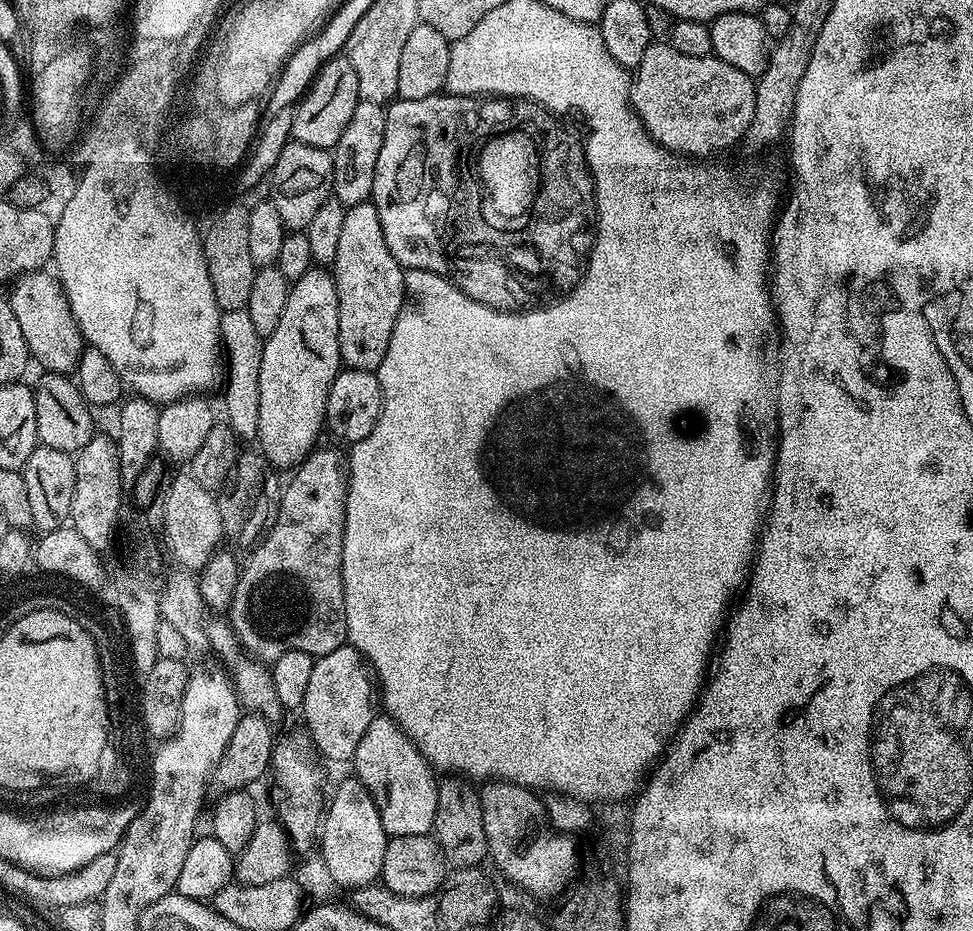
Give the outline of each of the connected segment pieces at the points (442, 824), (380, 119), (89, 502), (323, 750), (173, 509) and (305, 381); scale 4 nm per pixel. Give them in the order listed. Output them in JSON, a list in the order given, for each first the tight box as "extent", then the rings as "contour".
[{"extent":[432,774,489,869],"contour":[[[444,774],[439,777],[436,789],[438,790],[438,810],[434,818],[432,832],[437,844],[440,845],[444,859],[449,865],[457,869],[471,868],[483,865],[485,856],[489,855],[486,842],[486,826],[482,822],[482,802],[477,785],[471,779],[459,774]]]},{"extent":[332,99,386,209],"contour":[[[361,99],[358,106],[354,106],[354,115],[332,152],[332,196],[341,200],[345,209],[371,201],[374,170],[378,166],[378,153],[382,151],[382,138],[386,138],[385,105]]]},{"extent":[70,434,122,554],"contour":[[[100,434],[93,435],[90,442],[86,442],[86,446],[82,446],[80,452],[75,453],[76,462],[76,481],[74,482],[74,502],[72,503],[72,515],[70,517],[71,527],[78,530],[78,534],[82,534],[82,538],[86,538],[86,542],[90,542],[90,546],[95,552],[101,554],[107,553],[106,550],[112,544],[112,539],[116,536],[116,523],[120,520],[120,494],[122,487],[120,483],[120,468],[117,464],[117,453],[114,451],[111,443],[100,437]]]},{"extent":[303,642,378,761],"contour":[[[345,642],[338,650],[330,650],[330,654],[318,656],[314,659],[314,670],[310,674],[310,683],[306,690],[303,727],[311,736],[317,750],[325,761],[351,761],[358,750],[358,742],[362,742],[362,734],[366,734],[366,726],[378,714],[378,681],[367,660],[361,656],[357,648]]]},{"extent":[162,474,225,570],"contour":[[[190,474],[174,475],[167,481],[162,492],[164,500],[163,541],[168,542],[172,556],[184,570],[199,570],[221,547],[225,539],[222,530],[222,514],[217,497],[209,489],[203,488]]]},{"extent":[256,266,342,470],"contour":[[[313,266],[309,272],[302,274],[288,289],[286,298],[286,310],[282,310],[282,319],[278,321],[278,327],[274,329],[274,334],[270,334],[264,340],[264,349],[262,350],[262,362],[258,370],[258,430],[256,431],[256,440],[258,441],[259,451],[264,453],[269,464],[277,469],[287,470],[295,469],[301,462],[308,457],[308,453],[317,447],[316,439],[323,433],[326,428],[324,415],[326,414],[326,402],[330,394],[330,386],[334,378],[342,371],[342,361],[340,358],[340,347],[338,346],[338,290],[336,289],[336,279],[332,276],[331,271],[324,266]]]}]

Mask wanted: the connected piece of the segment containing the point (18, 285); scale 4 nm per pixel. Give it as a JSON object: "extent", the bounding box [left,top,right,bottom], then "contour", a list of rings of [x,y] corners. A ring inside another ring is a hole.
{"extent":[7,270,86,373],"contour":[[[41,270],[25,272],[11,288],[12,292],[7,293],[8,304],[14,310],[14,318],[18,318],[18,326],[22,326],[22,338],[26,338],[29,357],[35,363],[37,360],[45,373],[71,373],[84,352],[86,341],[70,310],[64,286],[51,271]]]}

